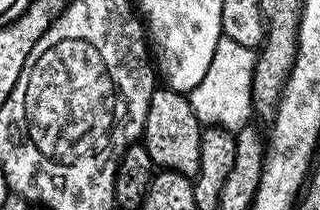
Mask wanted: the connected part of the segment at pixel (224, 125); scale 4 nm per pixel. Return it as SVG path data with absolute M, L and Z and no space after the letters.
M222 36L217 43L217 51L213 51L213 63L209 63L209 71L205 71L205 79L193 87L189 100L200 123L207 127L227 129L238 134L253 117L251 108L251 88L253 87L253 71L257 53L252 46L242 45L233 39Z

